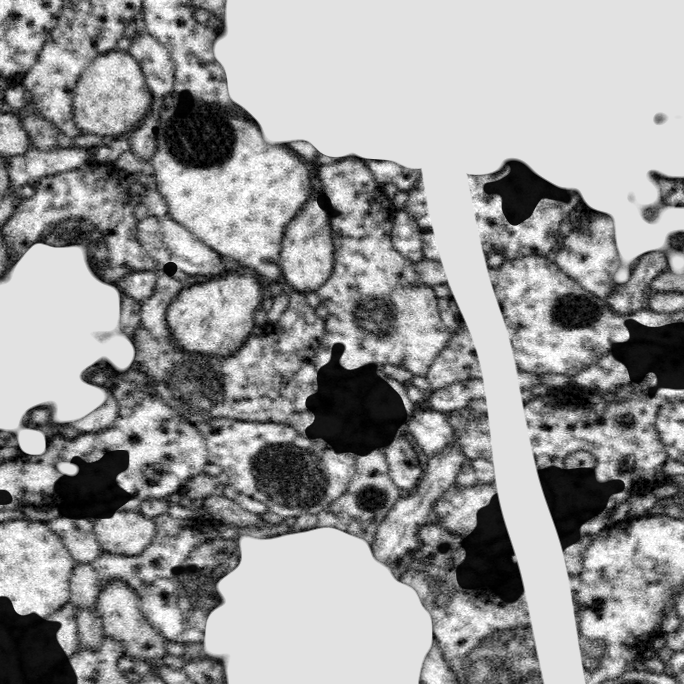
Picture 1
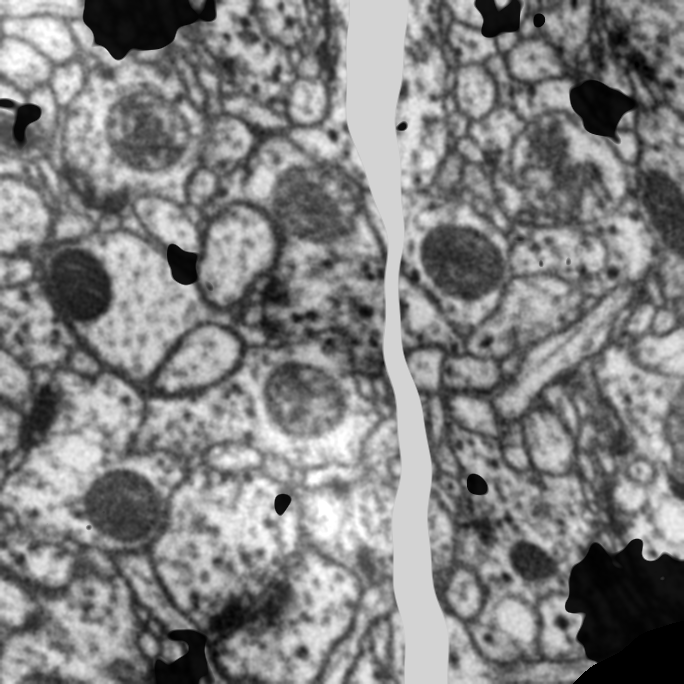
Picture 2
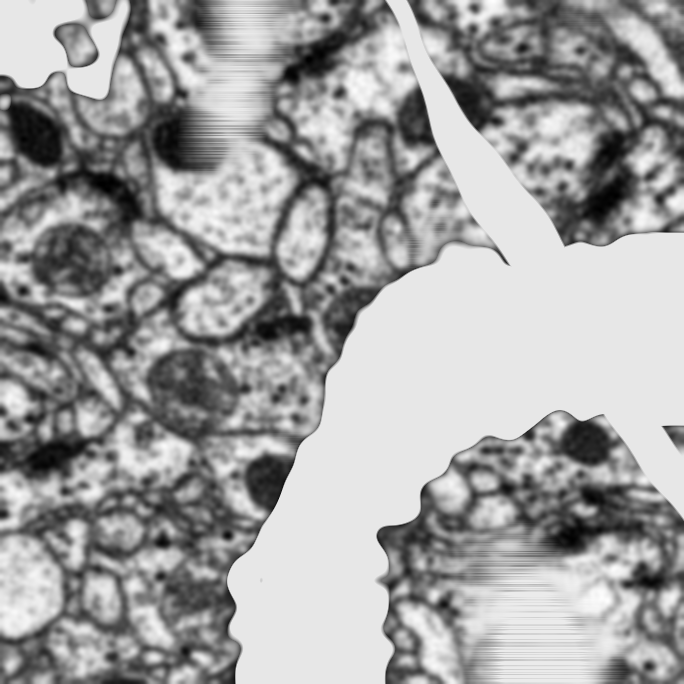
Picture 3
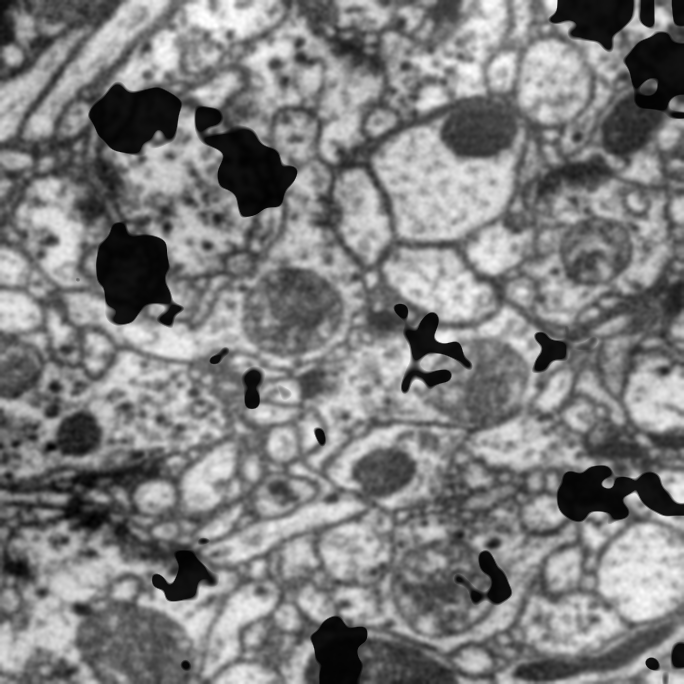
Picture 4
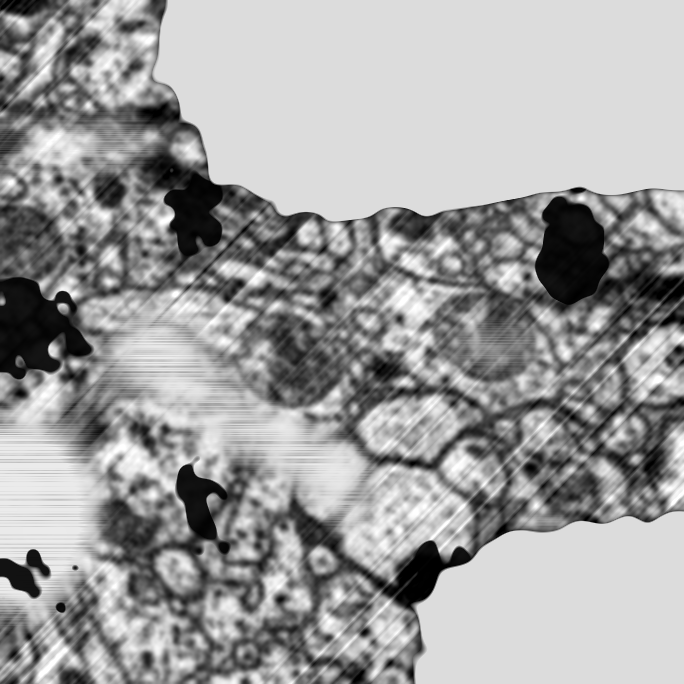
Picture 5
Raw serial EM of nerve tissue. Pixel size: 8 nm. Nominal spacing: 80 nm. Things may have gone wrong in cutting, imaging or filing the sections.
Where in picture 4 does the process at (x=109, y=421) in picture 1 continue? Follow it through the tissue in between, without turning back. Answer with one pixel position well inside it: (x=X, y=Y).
(x=579, y=418)

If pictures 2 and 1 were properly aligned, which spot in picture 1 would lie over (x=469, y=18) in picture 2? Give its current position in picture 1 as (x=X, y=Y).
(x=50, y=543)

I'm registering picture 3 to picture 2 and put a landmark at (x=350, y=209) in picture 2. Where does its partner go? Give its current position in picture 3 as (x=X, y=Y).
(x=207, y=416)

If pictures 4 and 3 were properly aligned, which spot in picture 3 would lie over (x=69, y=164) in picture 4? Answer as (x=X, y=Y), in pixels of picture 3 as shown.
(x=649, y=143)

